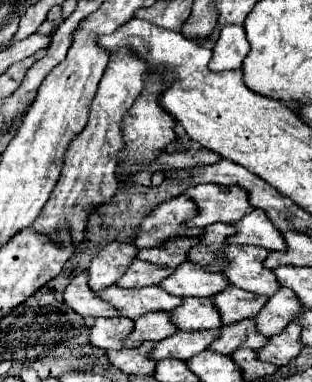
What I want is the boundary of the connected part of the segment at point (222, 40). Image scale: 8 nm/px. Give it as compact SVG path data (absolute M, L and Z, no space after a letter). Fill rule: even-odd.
M226 25L220 31L218 41L214 43L212 49L212 59L210 59L210 69L214 71L224 71L224 69L242 69L242 61L248 55L250 47L244 35L242 25Z

